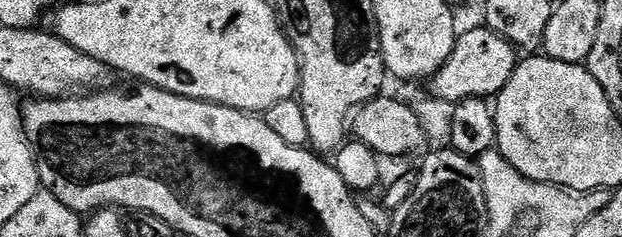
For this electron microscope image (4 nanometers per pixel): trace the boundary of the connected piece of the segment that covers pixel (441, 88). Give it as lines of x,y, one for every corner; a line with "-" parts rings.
480,25
470,31
462,30
457,36
457,44
451,57
447,59
443,69
433,74
431,95
455,104
462,103
465,99
488,100
496,97
503,85
511,81
511,73
515,73
518,62
518,48
489,27

